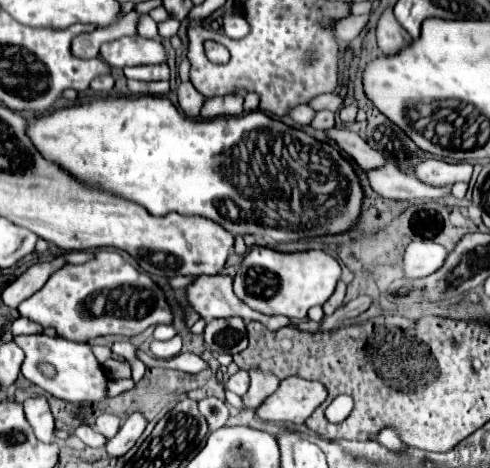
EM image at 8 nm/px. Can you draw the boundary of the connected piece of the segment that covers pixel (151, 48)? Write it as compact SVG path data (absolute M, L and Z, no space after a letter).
M124 36L114 42L108 42L100 48L100 56L112 68L126 66L146 66L146 64L164 64L168 60L166 50L160 40L150 40L144 36Z

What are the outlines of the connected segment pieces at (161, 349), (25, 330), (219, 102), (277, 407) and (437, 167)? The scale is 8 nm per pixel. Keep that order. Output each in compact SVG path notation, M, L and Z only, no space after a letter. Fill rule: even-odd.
M174 336L172 340L154 340L150 345L150 351L156 354L157 358L172 358L182 350L182 338ZM158 346L158 348L156 348Z
M24 316L16 318L14 324L12 324L12 334L14 336L20 336L20 334L40 334L42 330L44 328L40 324L36 324L36 322L32 322L32 320L24 318Z
M226 96L226 98L206 98L200 110L202 118L216 118L216 116L238 116L242 114L242 98L240 96Z
M298 376L282 380L280 388L268 396L256 414L266 422L304 424L306 418L326 400L326 388Z
M422 160L416 164L416 176L426 184L452 186L454 182L468 182L472 176L472 164L448 164L442 160Z

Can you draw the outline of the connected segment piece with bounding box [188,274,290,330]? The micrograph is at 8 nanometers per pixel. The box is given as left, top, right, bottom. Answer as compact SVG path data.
M198 276L194 284L188 286L188 304L204 318L204 320L214 320L214 318L230 318L230 316L240 316L246 322L258 320L262 322L268 330L278 330L286 326L290 320L286 316L266 316L250 306L242 304L238 296L234 296L232 290L232 278L230 276Z

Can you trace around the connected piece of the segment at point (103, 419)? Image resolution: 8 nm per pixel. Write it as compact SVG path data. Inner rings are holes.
M102 414L98 420L96 420L96 430L106 436L106 438L112 438L120 428L120 418L118 416L112 416L112 414Z

